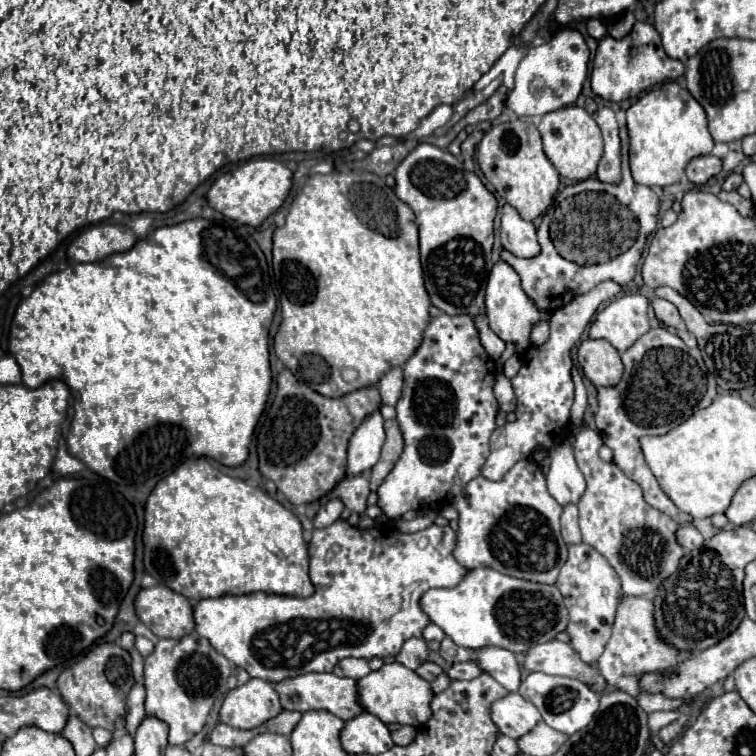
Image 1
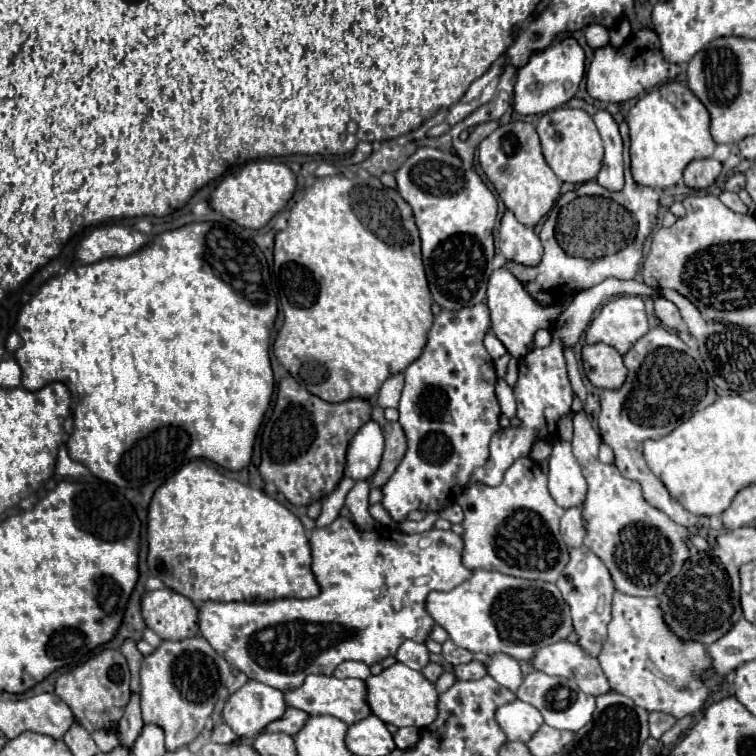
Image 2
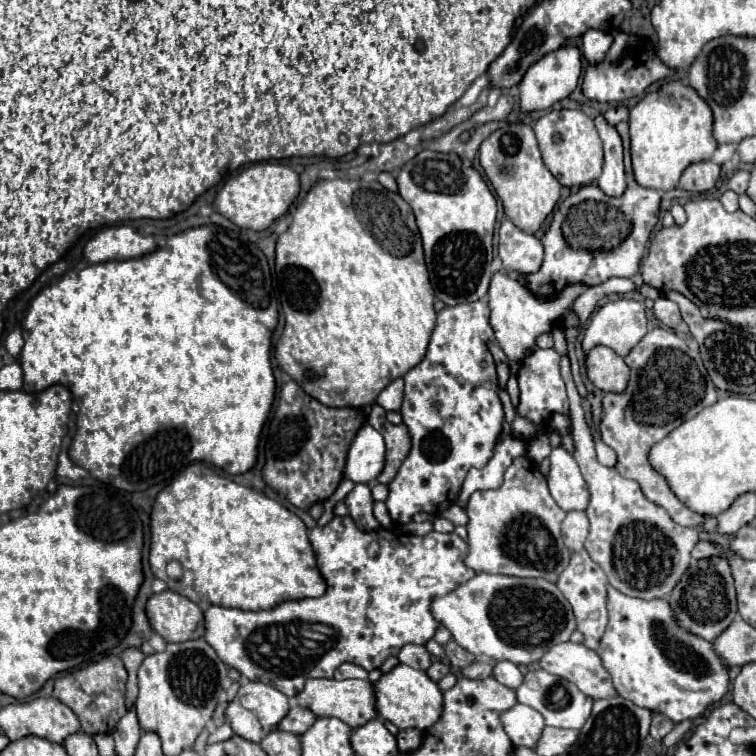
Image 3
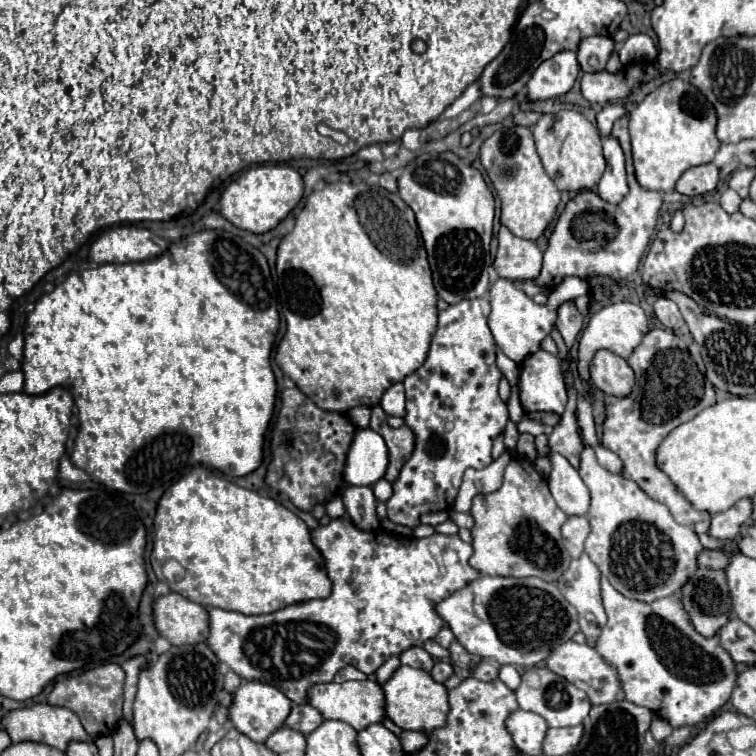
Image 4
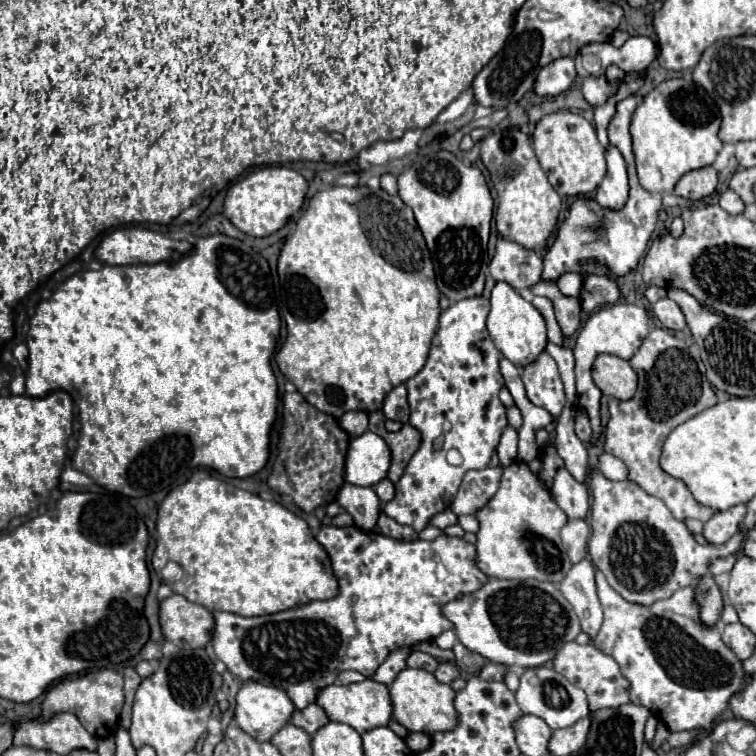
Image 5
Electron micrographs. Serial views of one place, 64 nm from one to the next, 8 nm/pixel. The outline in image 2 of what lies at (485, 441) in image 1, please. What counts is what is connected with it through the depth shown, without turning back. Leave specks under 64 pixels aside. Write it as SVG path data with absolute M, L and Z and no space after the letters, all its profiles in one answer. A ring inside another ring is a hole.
M476 304L472 308L462 308L460 312L442 310L428 332L428 342L422 354L404 370L406 384L400 398L400 426L404 428L408 450L398 464L396 472L382 486L382 506L388 510L394 522L402 522L408 512L440 512L454 504L464 492L474 468L484 466L488 460L488 444L494 432L500 430L500 406L494 396L496 370L494 362L488 356L482 338L490 328L490 316L486 304Z

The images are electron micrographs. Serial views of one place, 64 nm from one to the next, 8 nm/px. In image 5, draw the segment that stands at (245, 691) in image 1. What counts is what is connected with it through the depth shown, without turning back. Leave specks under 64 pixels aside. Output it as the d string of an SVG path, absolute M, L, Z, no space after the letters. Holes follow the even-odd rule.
M250 680L242 684L236 696L234 720L246 734L266 742L288 724L292 712L294 704L284 690Z

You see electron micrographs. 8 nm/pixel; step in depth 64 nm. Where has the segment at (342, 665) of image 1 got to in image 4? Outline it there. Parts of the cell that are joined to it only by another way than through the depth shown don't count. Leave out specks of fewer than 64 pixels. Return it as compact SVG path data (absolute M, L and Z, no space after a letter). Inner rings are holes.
M346 666L346 668L342 668L338 674L336 674L336 682L346 682L346 680L366 680L368 676L364 674L364 672L360 672L358 668L354 668L354 666Z

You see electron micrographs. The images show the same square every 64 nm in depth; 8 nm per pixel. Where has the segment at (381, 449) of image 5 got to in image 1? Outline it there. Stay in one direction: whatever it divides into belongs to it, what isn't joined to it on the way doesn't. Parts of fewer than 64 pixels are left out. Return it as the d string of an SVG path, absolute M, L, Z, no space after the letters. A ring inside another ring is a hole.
M380 410L364 418L356 428L348 446L348 474L362 474L376 464L384 444L384 418Z

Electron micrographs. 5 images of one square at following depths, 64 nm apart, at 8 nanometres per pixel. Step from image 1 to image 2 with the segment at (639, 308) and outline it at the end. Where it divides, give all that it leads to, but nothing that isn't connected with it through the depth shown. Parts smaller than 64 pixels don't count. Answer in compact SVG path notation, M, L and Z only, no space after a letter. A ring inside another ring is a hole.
M618 296L602 306L586 330L586 342L604 342L626 354L634 342L648 332L644 300L640 296Z

